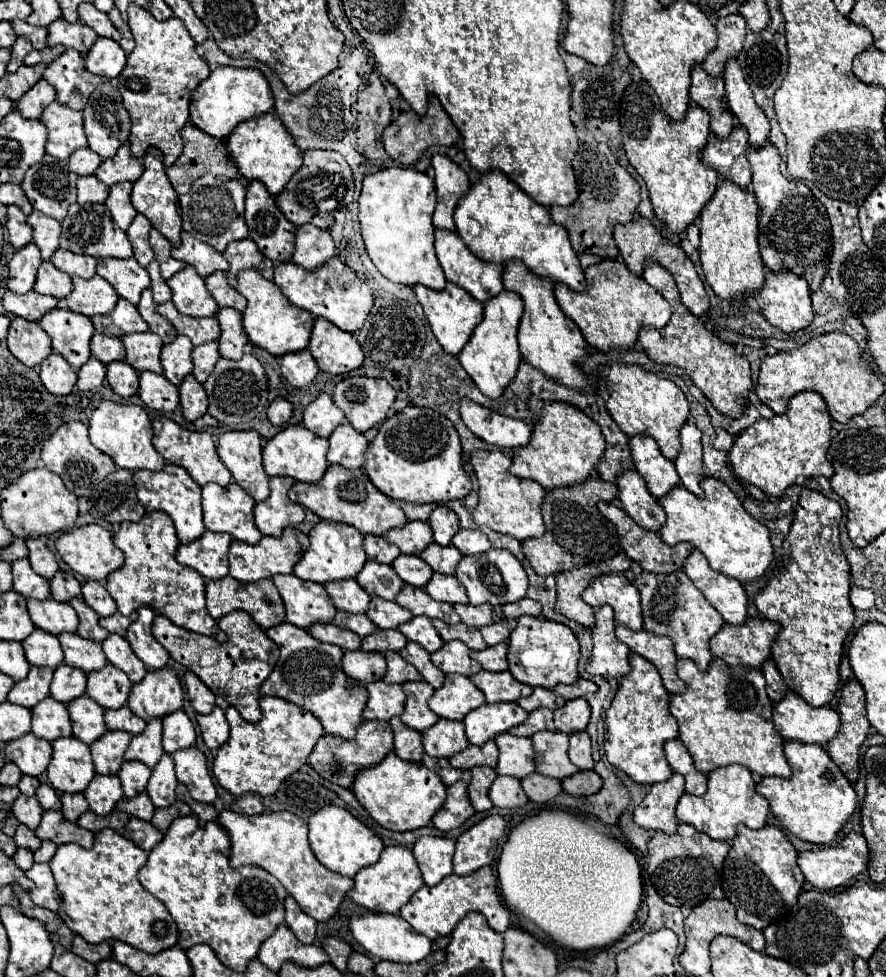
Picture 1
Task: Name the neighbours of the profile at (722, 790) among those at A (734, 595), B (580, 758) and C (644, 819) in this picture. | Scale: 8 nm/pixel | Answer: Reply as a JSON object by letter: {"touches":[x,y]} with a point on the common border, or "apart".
{"A":"apart","B":"apart","C":{"touches":[675,807]}}

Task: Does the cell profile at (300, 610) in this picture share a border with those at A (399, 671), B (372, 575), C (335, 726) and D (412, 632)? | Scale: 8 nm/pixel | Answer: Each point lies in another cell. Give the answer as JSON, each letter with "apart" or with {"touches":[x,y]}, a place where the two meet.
{"A":"apart","B":"apart","C":{"touches":[296,626]},"D":"apart"}

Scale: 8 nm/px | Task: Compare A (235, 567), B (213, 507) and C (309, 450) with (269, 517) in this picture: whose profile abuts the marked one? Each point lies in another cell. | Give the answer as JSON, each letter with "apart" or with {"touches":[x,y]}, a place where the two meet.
{"A":{"touches":[281,534]},"B":{"touches":[255,522]},"C":{"touches":[283,476]}}

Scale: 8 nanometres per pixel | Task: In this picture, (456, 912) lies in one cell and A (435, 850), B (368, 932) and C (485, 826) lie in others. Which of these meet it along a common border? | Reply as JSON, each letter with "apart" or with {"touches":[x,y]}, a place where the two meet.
{"A":{"touches":[437,882]},"B":{"touches":[414,928]},"C":{"touches":[473,872]}}

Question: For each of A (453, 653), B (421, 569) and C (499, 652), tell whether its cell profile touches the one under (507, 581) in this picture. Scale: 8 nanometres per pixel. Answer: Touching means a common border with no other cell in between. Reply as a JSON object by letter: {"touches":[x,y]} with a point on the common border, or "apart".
{"A":"apart","B":"apart","C":"apart"}

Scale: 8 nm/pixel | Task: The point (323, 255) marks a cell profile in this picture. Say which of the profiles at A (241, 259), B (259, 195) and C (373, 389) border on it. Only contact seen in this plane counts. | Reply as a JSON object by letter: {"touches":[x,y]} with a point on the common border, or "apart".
{"A":"apart","B":{"touches":[294,243]},"C":"apart"}

